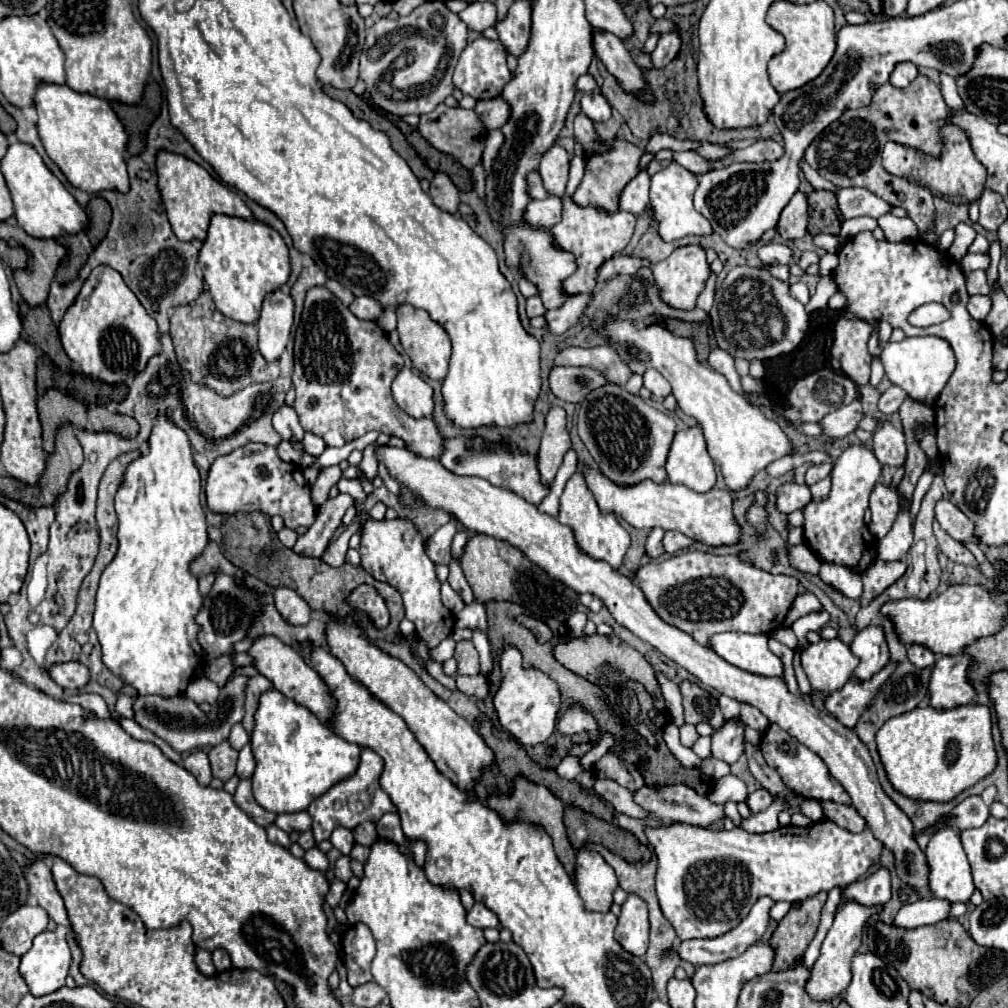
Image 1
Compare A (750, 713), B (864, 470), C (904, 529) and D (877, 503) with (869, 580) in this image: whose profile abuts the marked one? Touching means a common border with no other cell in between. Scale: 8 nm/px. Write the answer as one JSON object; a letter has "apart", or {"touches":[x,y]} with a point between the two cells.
{"A":"apart","B":{"touches":[869,565]},"C":{"touches":[891,560]},"D":"apart"}

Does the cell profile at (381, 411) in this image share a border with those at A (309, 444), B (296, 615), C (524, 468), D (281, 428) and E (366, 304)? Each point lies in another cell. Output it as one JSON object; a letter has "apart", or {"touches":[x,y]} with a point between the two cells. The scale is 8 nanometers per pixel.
{"A":{"touches":[319,436]},"B":"apart","C":{"touches":[444,449]},"D":{"touches":[298,419]},"E":{"touches":[358,317]}}

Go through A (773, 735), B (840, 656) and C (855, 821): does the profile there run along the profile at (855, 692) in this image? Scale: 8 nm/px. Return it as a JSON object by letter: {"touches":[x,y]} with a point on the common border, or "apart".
{"A":"apart","B":{"touches":[841,687]},"C":"apart"}

